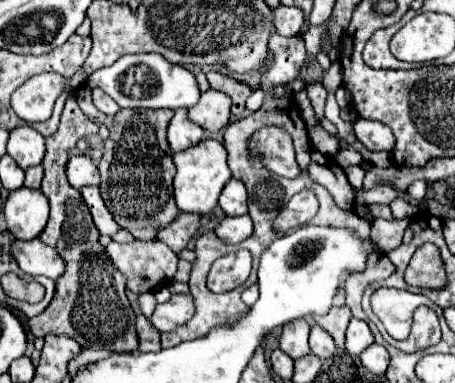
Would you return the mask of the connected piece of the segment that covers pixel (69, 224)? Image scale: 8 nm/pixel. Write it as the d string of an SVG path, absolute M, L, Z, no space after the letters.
M76 94L66 100L60 128L54 136L46 138L46 156L42 160L44 180L42 192L50 200L50 220L40 234L40 240L54 246L66 262L66 272L56 280L56 294L50 306L28 320L32 334L44 338L46 334L64 334L74 338L82 348L106 348L118 352L134 352L138 348L136 314L126 298L126 278L114 268L108 254L98 242L98 230L90 218L88 206L80 192L68 184L66 162L68 150L76 146L80 136L98 134L98 126L90 122L76 104Z

